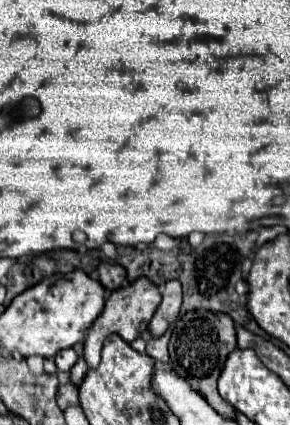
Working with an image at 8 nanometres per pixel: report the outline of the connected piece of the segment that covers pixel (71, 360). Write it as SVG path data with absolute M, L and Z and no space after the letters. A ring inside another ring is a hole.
M64 348L62 352L58 352L58 356L54 356L54 362L60 372L70 372L70 368L76 364L76 360L78 360L78 354L74 348Z

